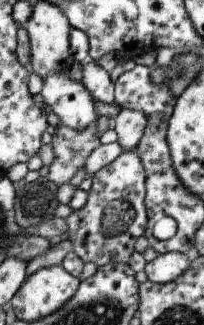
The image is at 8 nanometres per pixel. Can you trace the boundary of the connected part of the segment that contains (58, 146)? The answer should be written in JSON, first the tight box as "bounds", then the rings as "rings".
{"bounds":[46,121,101,187],"rings":[[[96,121],[84,130],[72,130],[62,125],[56,127],[51,143],[54,160],[46,178],[58,187],[70,182],[84,167],[88,156],[101,146],[100,138]]]}

